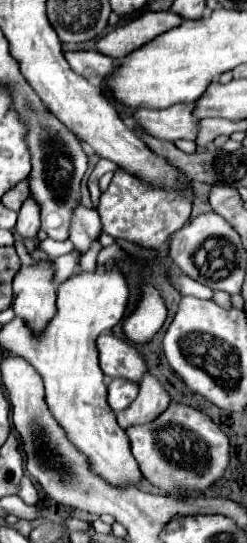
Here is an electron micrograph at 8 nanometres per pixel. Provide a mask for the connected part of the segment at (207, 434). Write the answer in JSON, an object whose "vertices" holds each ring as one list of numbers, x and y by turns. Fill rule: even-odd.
{"vertices":[[169,404,169,408,151,424,127,430,131,452,145,478,155,486,171,490,207,490,215,484,229,464,229,438,213,420,191,406]]}

